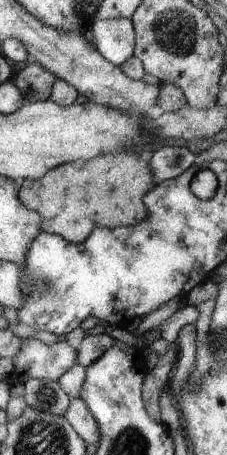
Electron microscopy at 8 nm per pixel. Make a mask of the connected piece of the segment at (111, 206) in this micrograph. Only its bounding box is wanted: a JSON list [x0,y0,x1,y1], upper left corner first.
[19,153,155,243]

